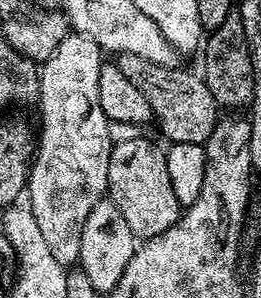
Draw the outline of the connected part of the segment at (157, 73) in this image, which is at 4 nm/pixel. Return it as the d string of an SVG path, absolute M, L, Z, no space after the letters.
M137 54L122 57L121 67L133 85L140 88L152 108L154 123L168 136L171 144L193 142L206 145L209 134L213 134L215 123L221 118L221 109L216 104L209 90L207 81L202 75L186 72L183 66L166 68L157 66L145 58L137 58Z

